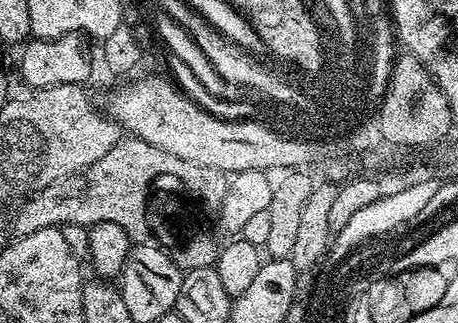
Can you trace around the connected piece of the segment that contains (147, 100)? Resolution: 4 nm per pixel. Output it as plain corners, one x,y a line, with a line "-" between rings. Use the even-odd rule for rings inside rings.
143,76
141,79
127,80
119,84
117,87
122,90
122,93
115,88
109,94
110,102
104,106
105,112
111,120
118,122
129,136
139,137
144,143
152,143
152,147
160,147
160,151
168,151
168,155
176,155
176,159
188,159
188,163
219,169
224,175
233,175
249,169
275,171
274,169
282,168
282,171
288,171
291,170
293,163
302,160
305,156
303,147
297,146
296,143
290,144
286,140
274,141
270,135
268,135
268,145
266,143
238,145
242,141
230,141
232,139
231,121
213,117
189,97
182,101
186,96
183,92
179,97
174,97
179,87
173,80
170,80
167,85
162,85
165,78
162,76
158,81
147,81
-
142,82
150,85
150,89
142,90

